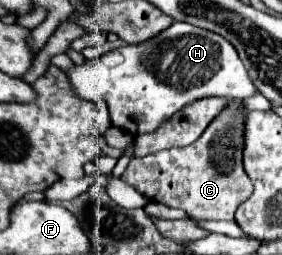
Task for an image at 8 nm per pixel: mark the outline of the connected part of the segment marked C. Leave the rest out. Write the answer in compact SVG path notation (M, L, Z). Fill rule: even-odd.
M230 100L194 144L130 160L122 180L134 186L148 200L160 202L168 208L186 210L192 218L234 220L236 208L252 194L252 184L242 164L246 114L248 112L240 100ZM216 150L220 150L218 160Z

